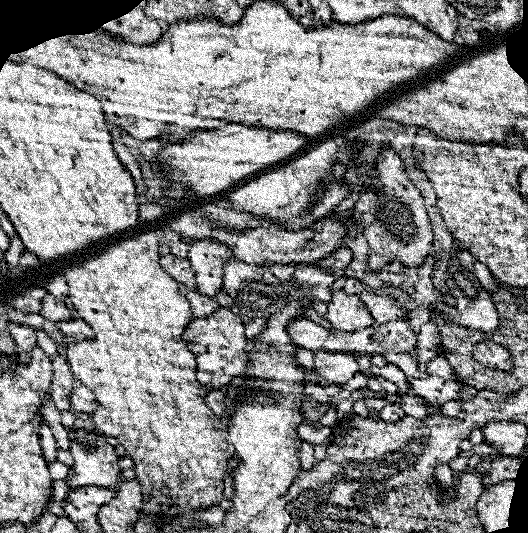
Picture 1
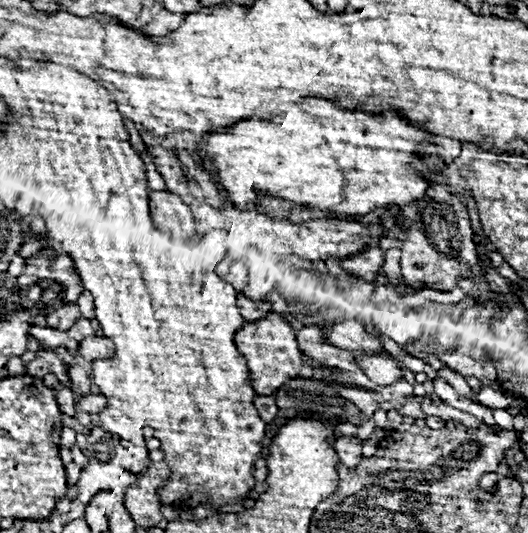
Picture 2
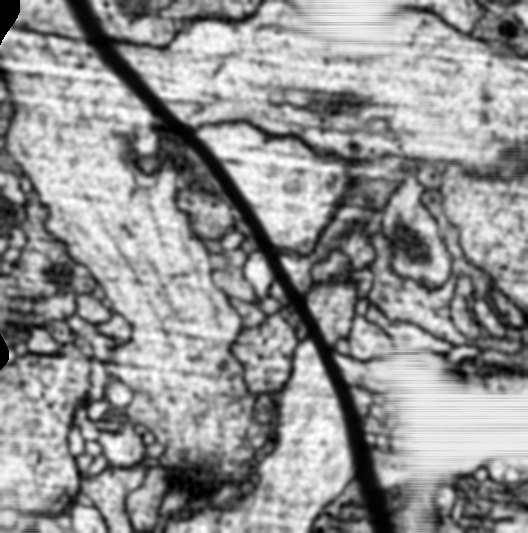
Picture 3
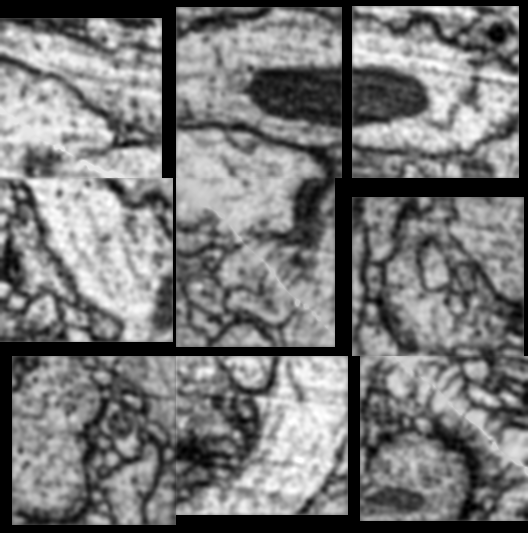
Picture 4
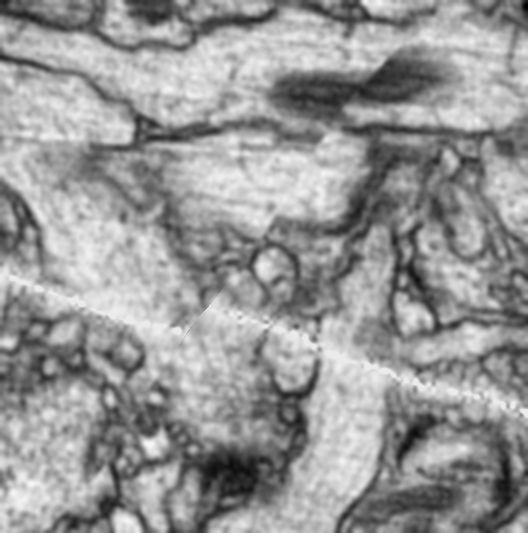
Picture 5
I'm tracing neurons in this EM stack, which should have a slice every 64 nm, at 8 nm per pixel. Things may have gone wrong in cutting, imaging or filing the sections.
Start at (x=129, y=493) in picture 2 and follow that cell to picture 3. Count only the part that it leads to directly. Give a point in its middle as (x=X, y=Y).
(x=143, y=506)

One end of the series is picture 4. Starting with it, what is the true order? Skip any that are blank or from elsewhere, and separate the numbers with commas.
4, 5, 3, 1, 2

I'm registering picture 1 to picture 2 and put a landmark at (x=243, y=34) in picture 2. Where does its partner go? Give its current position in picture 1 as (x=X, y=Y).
(x=228, y=44)

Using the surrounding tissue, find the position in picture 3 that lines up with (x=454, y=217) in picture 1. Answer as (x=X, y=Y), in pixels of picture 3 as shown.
(x=478, y=249)

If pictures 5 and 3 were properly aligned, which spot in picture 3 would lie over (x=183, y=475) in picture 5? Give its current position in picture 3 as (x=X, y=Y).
(x=148, y=477)

